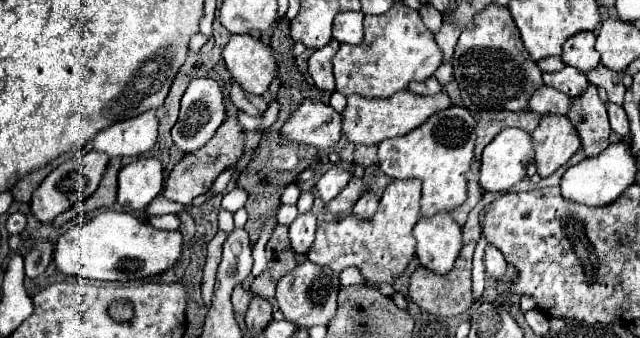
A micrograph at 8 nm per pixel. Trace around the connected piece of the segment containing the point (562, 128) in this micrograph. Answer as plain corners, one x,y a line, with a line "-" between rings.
560,114
542,116
540,126
532,134
534,162
542,178
548,178
580,148
580,138
574,132
572,122

